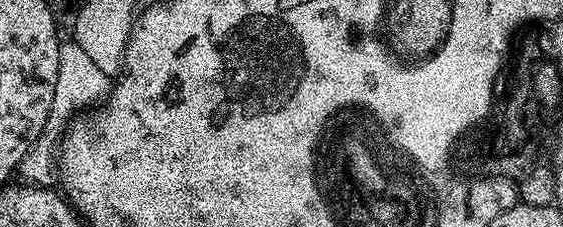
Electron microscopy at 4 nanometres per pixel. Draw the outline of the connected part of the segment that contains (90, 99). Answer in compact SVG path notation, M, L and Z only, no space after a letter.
M72 39L62 40L59 47L59 76L55 79L55 96L51 99L49 118L39 139L31 143L27 155L23 155L23 159L17 164L16 176L24 184L42 187L54 184L55 170L59 165L59 146L66 129L78 115L100 106L108 98L110 88L110 77L103 75L103 71L99 71L97 64L84 53L83 47L79 47Z

